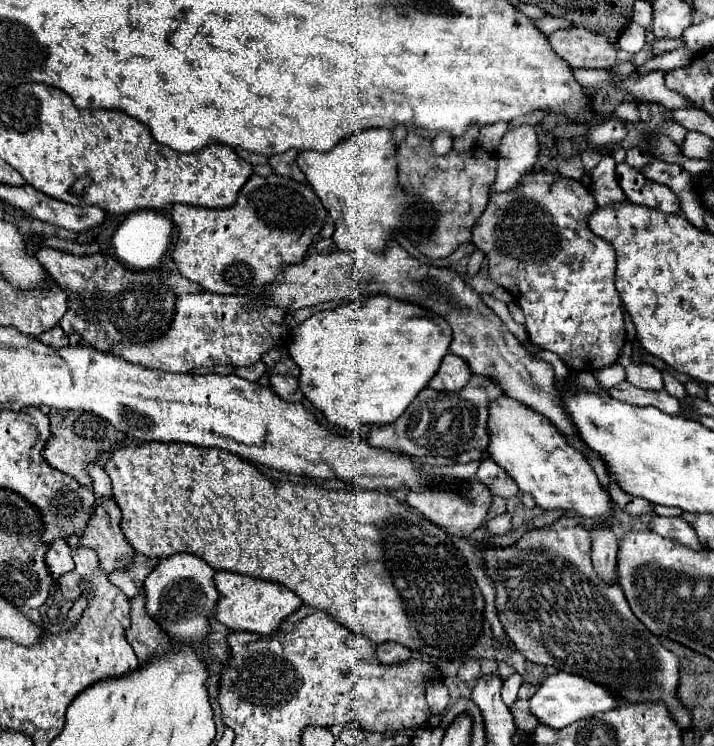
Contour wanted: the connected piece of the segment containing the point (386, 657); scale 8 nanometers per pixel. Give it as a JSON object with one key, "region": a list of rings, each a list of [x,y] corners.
{"region":[[[380,643],[376,649],[380,663],[400,663],[412,657],[412,651],[400,643]]]}

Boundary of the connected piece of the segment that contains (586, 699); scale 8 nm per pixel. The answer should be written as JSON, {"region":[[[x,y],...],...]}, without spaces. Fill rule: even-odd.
{"region":[[[558,671],[554,675],[548,675],[542,681],[542,685],[538,687],[536,695],[530,699],[530,711],[538,717],[538,721],[548,727],[554,727],[554,729],[562,729],[578,719],[584,719],[592,713],[614,709],[618,705],[620,705],[620,697],[616,697],[616,691],[608,689],[606,685],[594,683],[586,677],[572,675],[566,671]]]}

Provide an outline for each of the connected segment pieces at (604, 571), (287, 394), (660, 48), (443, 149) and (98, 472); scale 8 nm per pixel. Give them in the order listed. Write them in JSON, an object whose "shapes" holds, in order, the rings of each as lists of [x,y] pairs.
{"shapes":[[[[608,525],[592,531],[592,563],[600,579],[608,585],[618,583],[618,539]]],[[[272,375],[270,383],[272,389],[278,393],[278,397],[282,397],[284,401],[302,401],[304,395],[296,383],[296,377],[288,377],[288,375]]],[[[658,39],[654,43],[654,53],[664,53],[664,51],[672,51],[676,47],[682,47],[682,41],[680,39]]],[[[438,133],[432,139],[432,149],[436,155],[446,155],[452,149],[452,137],[448,137],[448,133]]],[[[97,462],[89,464],[87,470],[93,480],[92,487],[95,495],[112,498],[111,480],[105,470]]]]}

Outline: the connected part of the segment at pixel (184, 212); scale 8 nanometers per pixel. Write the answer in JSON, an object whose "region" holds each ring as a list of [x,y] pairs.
{"region":[[[274,173],[268,177],[252,175],[240,189],[238,203],[228,209],[204,209],[188,205],[172,207],[172,221],[178,227],[178,239],[172,259],[178,271],[186,279],[198,283],[204,291],[220,295],[260,293],[264,285],[282,279],[282,267],[304,261],[306,251],[314,237],[320,233],[326,215],[328,211],[324,209],[312,187]]]}

